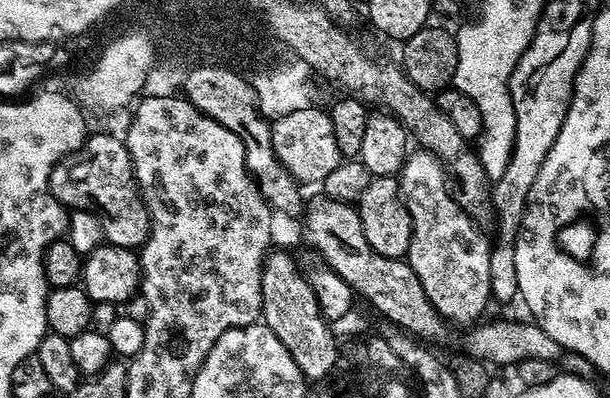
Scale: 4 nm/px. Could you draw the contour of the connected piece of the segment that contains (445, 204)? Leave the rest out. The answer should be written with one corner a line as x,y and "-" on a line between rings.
416,148
404,160
404,167
398,175
400,196
412,217
412,239
406,255
410,269
416,273
430,304
449,324
471,327
485,317
484,309
492,298
490,288
490,252
489,239
480,235
481,227
472,221
470,215
452,198
449,179
446,177
439,158
435,158
428,150

